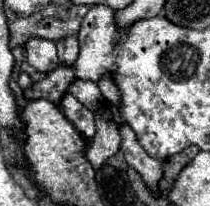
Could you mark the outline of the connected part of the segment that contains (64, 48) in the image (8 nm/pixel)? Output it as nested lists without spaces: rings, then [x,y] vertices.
[[[70,35],[70,37],[56,41],[56,45],[58,45],[58,59],[66,65],[72,65],[78,57],[78,39],[74,35]]]

